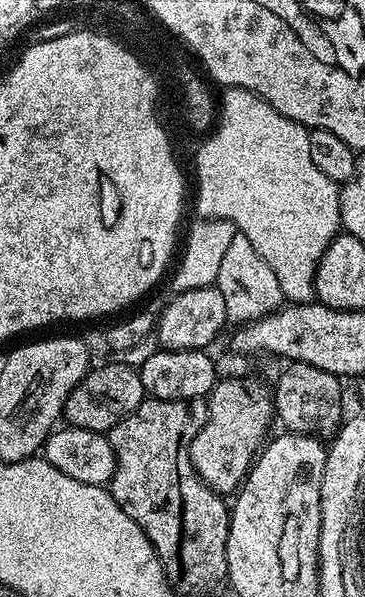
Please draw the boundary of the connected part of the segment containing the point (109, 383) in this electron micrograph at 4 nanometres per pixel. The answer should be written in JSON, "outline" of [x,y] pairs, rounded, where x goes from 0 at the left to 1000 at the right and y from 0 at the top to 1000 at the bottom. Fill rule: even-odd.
{"outline":[[[293,608],[268,618],[266,613],[247,616],[236,631],[195,655],[195,662],[184,662],[173,698],[205,715],[296,727],[315,709],[348,702],[348,695],[359,695],[359,688],[370,688],[400,663],[386,626],[367,613]]]}

